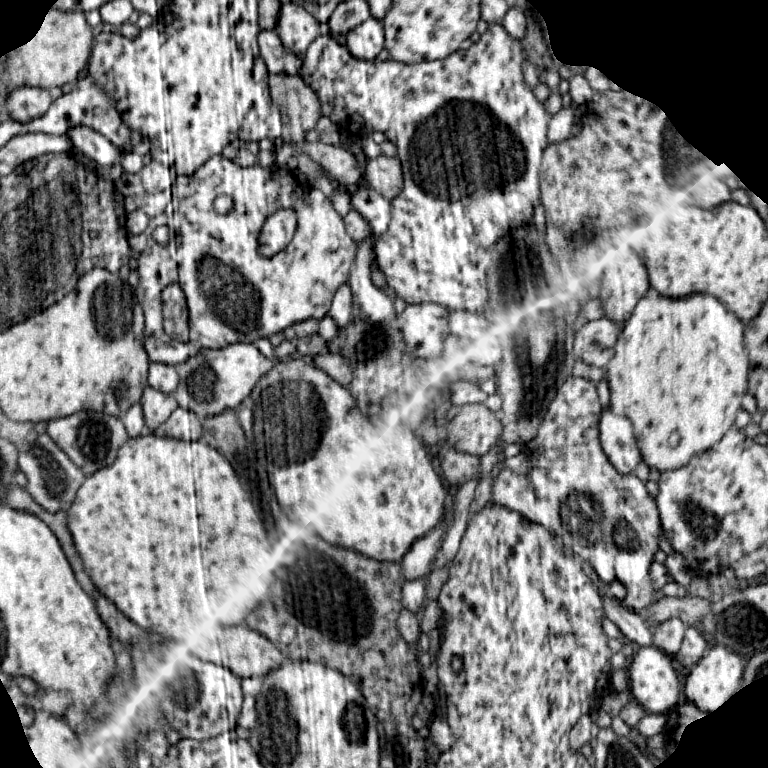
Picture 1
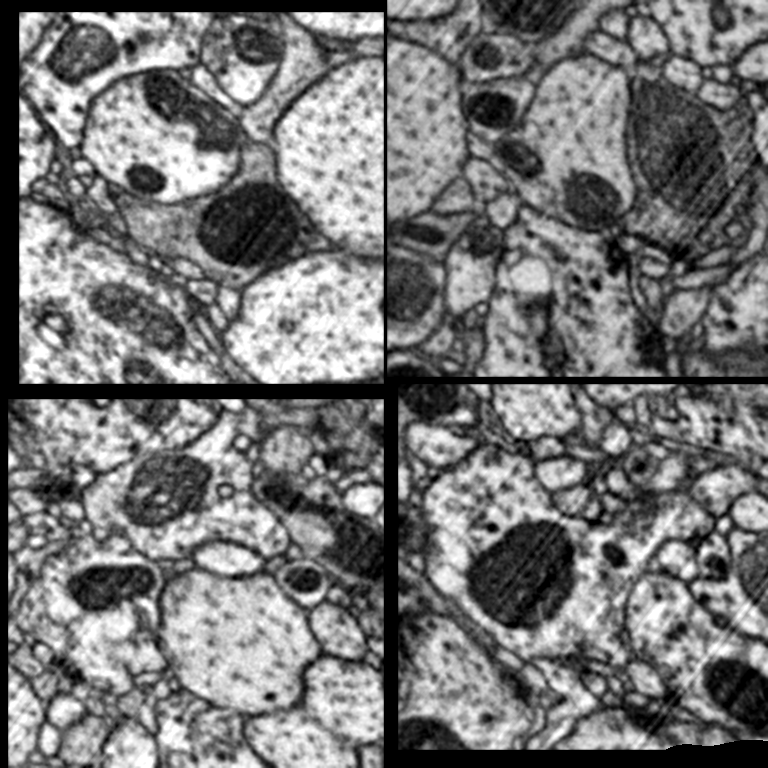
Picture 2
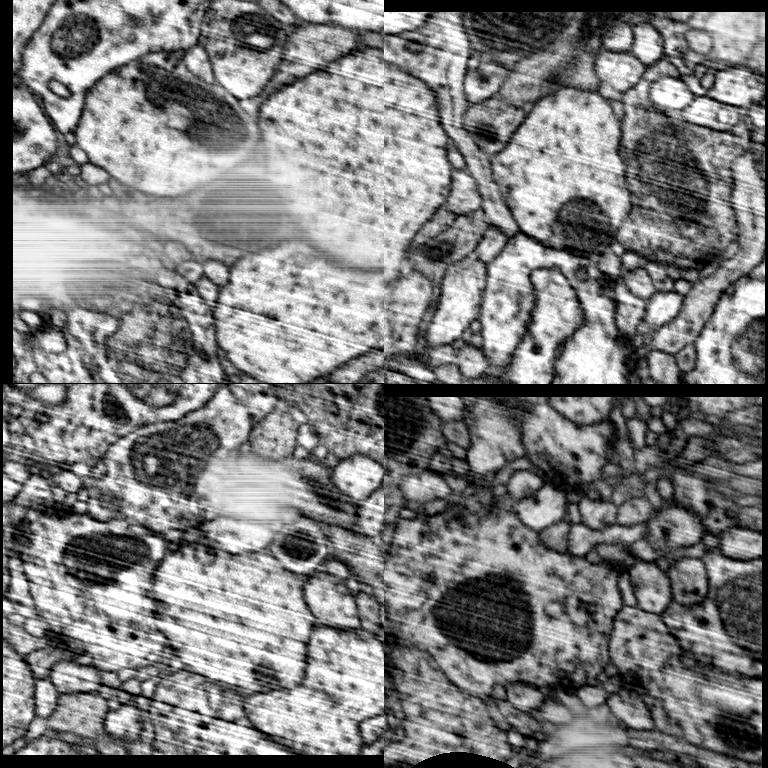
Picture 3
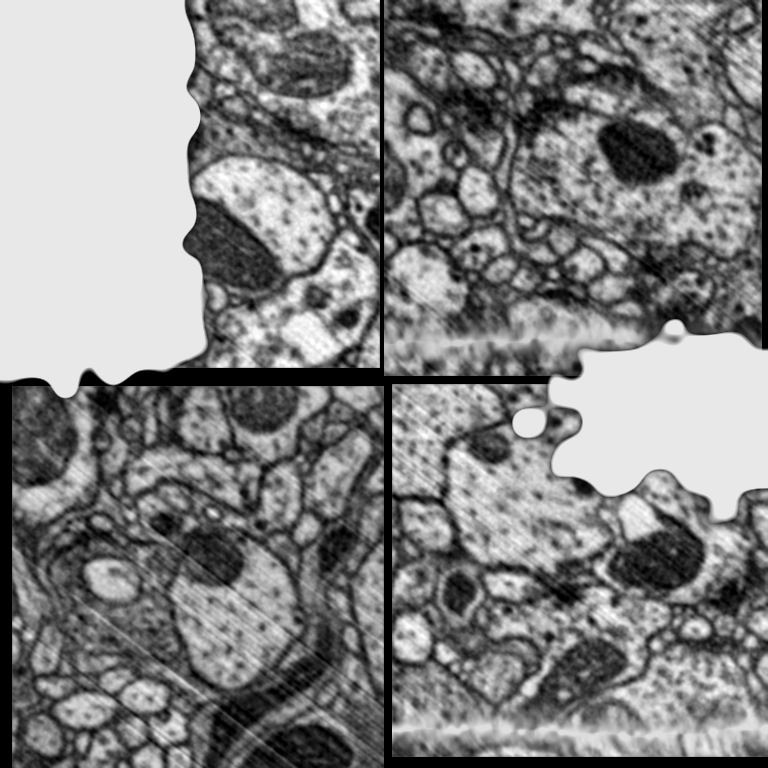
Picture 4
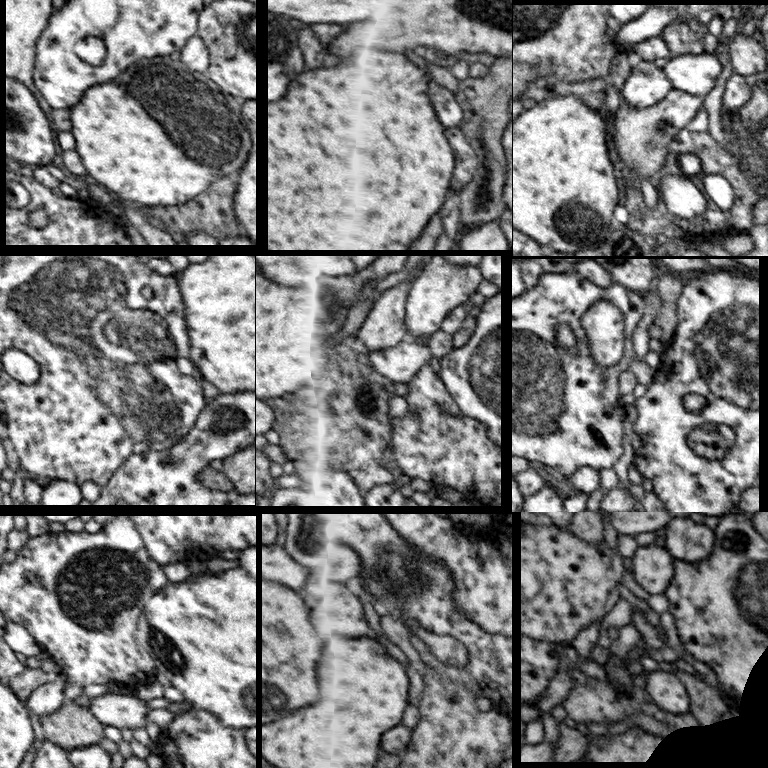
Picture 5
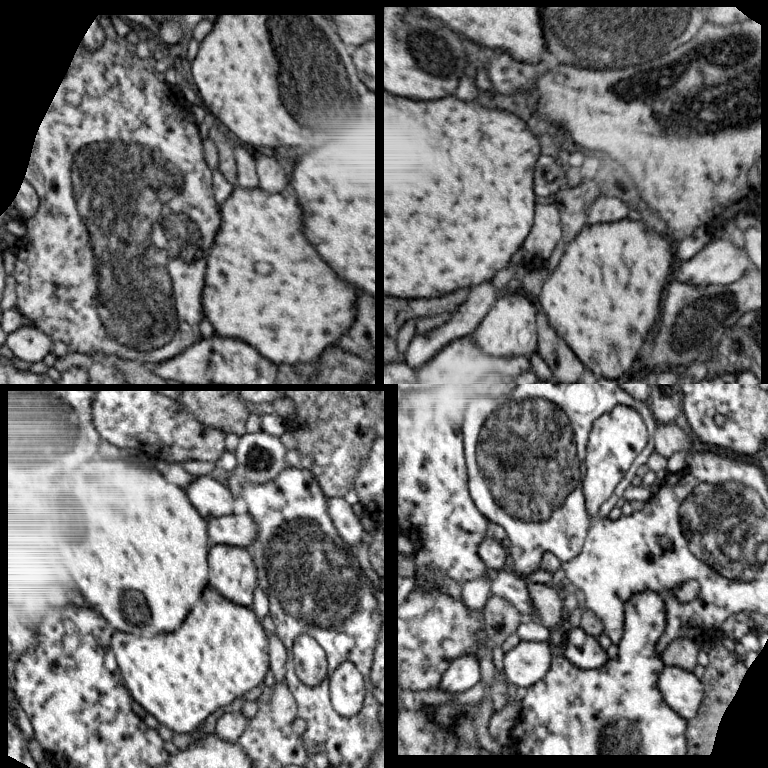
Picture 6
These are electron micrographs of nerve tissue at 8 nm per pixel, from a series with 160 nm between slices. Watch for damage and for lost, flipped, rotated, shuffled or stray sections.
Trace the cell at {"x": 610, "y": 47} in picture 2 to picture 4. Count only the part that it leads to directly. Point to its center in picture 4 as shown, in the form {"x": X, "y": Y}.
{"x": 169, "y": 727}

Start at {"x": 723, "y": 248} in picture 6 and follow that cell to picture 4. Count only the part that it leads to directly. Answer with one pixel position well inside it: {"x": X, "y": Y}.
{"x": 144, "y": 696}

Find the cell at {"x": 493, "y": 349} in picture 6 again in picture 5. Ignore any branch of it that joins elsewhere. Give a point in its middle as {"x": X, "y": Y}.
{"x": 487, "y": 245}

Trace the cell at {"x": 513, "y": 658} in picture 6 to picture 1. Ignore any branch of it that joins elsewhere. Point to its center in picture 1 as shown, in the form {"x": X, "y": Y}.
{"x": 367, "y": 39}

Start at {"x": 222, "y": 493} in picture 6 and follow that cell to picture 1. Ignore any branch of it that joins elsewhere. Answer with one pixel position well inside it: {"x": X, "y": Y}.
{"x": 616, "y": 437}

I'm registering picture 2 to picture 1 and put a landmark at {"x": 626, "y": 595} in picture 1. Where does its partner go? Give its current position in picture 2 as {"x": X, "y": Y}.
{"x": 80, "y": 479}

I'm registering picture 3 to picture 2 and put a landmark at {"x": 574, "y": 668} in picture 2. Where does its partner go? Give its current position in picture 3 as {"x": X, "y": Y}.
{"x": 554, "y": 698}

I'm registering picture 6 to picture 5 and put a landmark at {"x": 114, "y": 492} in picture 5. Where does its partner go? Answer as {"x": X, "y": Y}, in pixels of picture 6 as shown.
{"x": 75, "y": 367}

